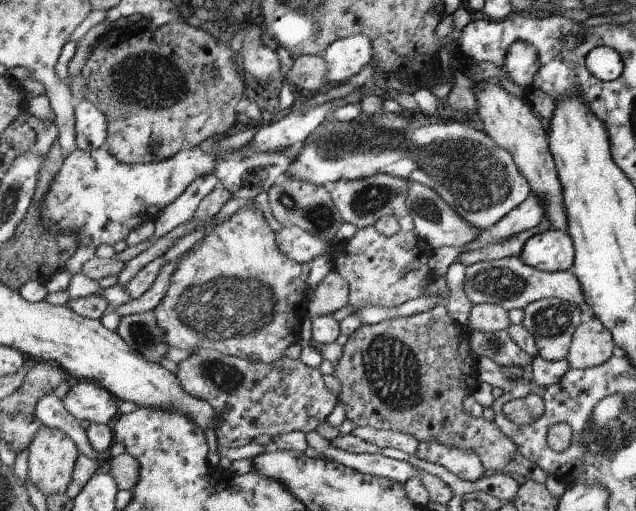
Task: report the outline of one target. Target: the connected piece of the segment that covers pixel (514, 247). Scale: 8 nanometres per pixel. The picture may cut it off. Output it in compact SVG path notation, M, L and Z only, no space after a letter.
M548 217L542 218L542 222L536 228L518 233L511 236L507 241L495 245L488 245L487 247L476 249L475 251L468 251L462 253L456 261L460 261L465 267L468 265L480 262L491 261L501 258L520 256L526 241L535 234L546 232L551 228Z

